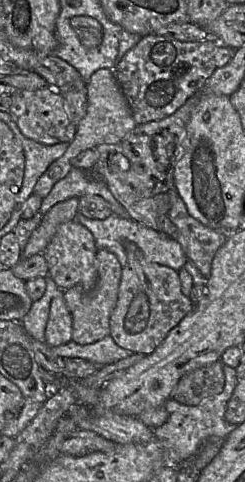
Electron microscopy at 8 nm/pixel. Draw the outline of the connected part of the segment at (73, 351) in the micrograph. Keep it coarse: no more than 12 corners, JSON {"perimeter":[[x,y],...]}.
{"perimeter":[[111,335],[87,345],[73,340],[56,347],[62,358],[100,367],[133,354]]}

